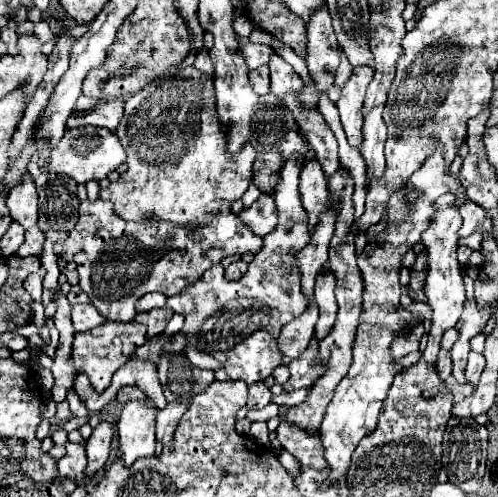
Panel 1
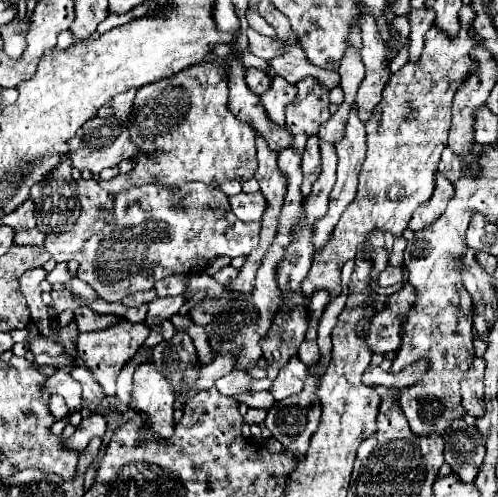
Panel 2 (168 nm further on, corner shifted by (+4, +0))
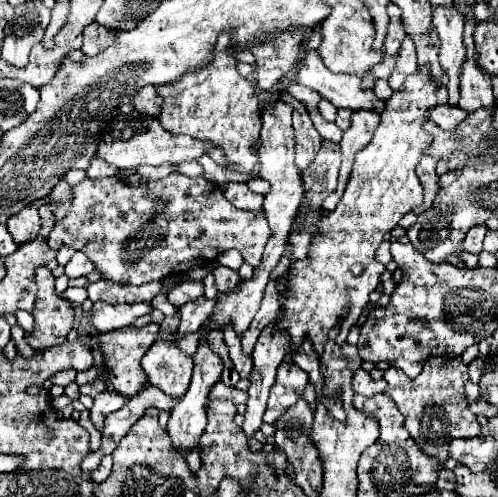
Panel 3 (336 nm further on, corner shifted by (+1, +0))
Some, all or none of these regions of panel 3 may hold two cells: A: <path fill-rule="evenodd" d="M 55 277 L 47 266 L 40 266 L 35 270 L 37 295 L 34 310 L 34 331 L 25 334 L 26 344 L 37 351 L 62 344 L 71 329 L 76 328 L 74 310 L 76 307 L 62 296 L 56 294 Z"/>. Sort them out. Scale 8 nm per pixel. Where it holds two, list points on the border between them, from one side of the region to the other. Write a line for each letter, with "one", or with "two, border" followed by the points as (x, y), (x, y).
A: one

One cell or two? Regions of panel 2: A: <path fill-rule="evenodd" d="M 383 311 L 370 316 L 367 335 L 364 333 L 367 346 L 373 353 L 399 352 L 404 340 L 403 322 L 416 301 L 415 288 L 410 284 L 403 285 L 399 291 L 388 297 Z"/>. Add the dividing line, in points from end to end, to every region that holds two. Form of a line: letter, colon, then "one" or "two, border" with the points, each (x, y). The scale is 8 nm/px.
A: one

